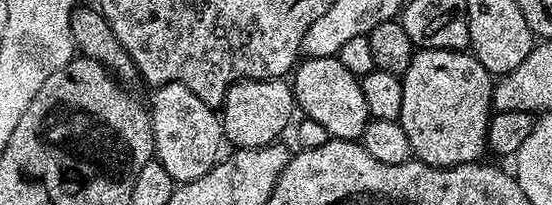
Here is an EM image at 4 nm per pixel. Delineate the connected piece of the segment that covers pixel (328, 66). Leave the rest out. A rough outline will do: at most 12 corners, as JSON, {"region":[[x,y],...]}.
{"region":[[336,56],[292,71],[300,113],[330,138],[371,121],[358,75]]}

